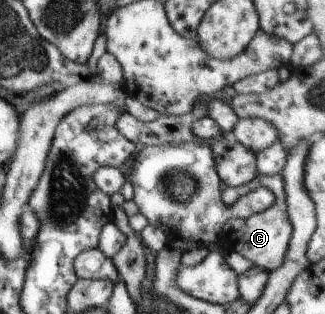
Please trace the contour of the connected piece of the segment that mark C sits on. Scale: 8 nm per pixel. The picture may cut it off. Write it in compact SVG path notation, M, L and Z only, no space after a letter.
M257 174L254 179L246 183L246 185L234 188L225 186L221 191L221 202L224 203L224 205L232 205L238 198L259 187L267 188L268 191L272 192L274 203L272 203L268 209L264 209L261 213L250 215L247 219L228 219L228 221L222 225L219 244L223 253L239 253L241 257L248 259L253 266L266 269L266 271L270 272L275 271L282 264L293 231L292 224L287 215L282 174Z

